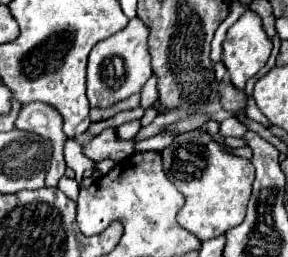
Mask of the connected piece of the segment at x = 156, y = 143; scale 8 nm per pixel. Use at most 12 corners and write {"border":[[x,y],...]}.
{"border":[[158,134],[136,144],[136,152],[160,152],[172,142],[174,134]]}

